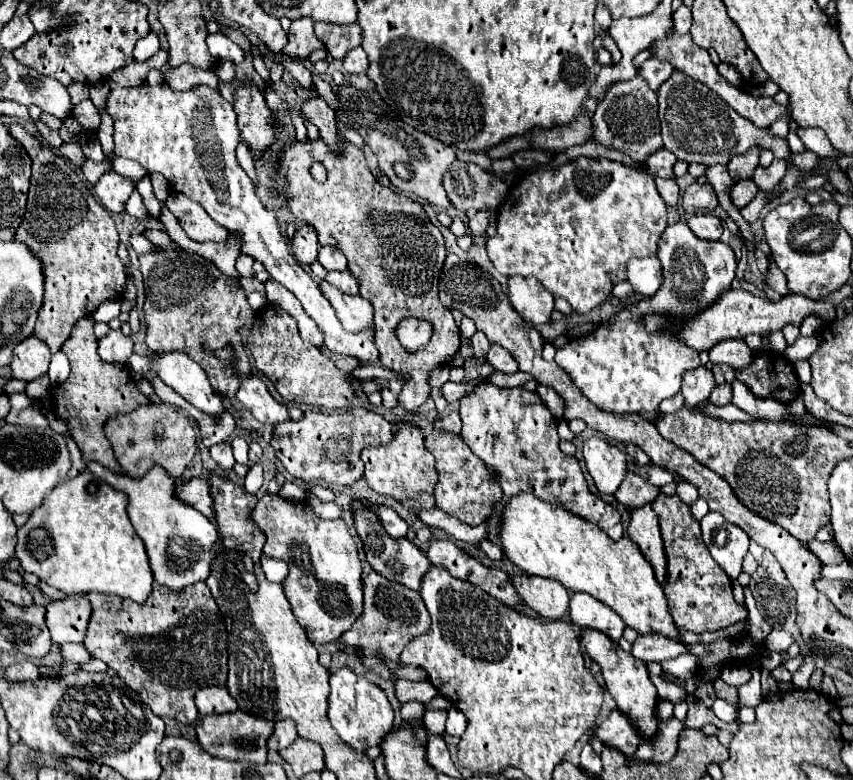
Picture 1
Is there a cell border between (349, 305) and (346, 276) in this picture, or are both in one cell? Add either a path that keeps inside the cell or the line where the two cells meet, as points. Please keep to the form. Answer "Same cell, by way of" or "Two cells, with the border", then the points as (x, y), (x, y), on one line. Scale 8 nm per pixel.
Two cells, with the border (325, 279), (327, 282), (330, 282), (333, 286), (340, 288), (341, 292), (344, 292), (345, 294), (358, 295)

